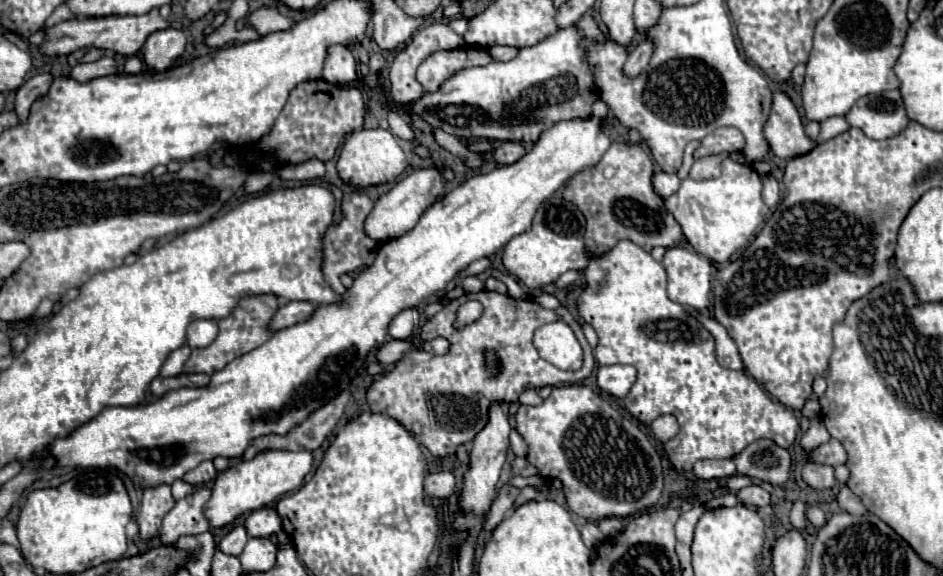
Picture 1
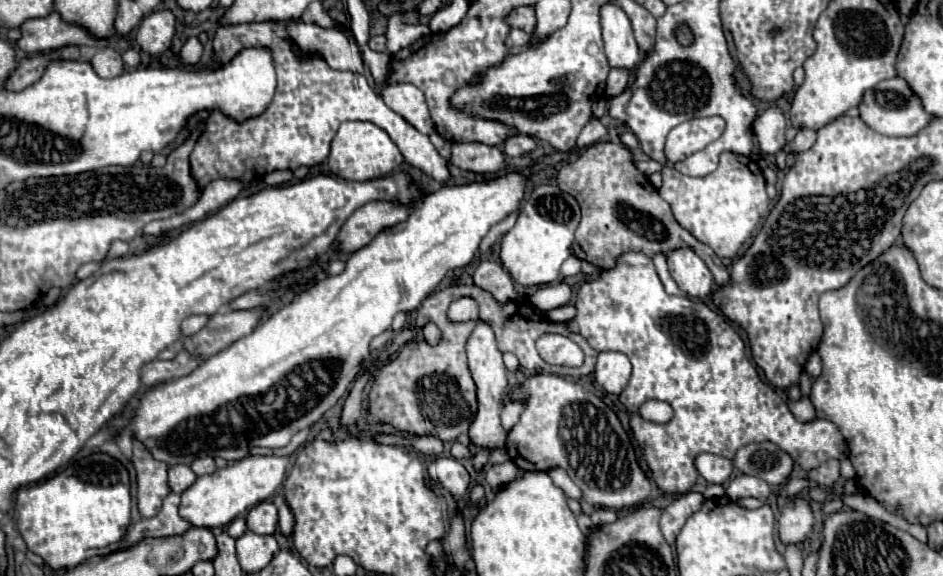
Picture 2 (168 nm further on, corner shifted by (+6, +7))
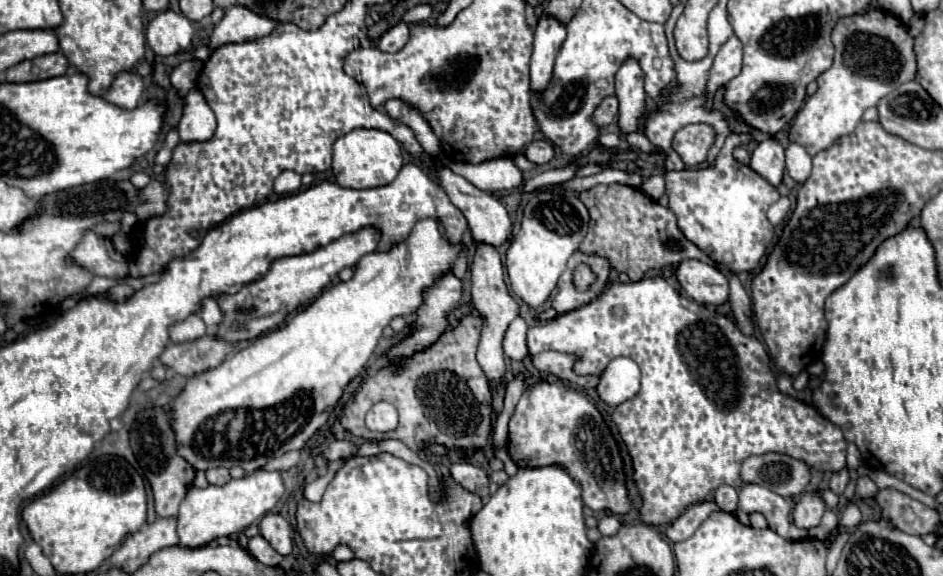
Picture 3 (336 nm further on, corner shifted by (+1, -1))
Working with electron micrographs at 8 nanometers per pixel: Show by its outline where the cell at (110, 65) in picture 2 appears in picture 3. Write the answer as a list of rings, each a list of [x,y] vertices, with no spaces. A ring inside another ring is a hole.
[[[119,71],[103,97],[109,103],[119,103],[119,107],[137,107],[141,95],[143,95],[141,77],[131,71]]]

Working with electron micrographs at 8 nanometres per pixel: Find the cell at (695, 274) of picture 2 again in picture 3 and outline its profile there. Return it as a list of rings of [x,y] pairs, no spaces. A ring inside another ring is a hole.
[[[685,259],[675,269],[675,277],[685,291],[687,297],[691,297],[697,303],[709,303],[709,305],[721,305],[727,301],[729,295],[729,283],[727,277],[697,259]]]

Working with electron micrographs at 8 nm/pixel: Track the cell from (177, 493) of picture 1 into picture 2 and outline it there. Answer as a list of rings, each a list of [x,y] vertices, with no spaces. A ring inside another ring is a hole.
[[[188,465],[170,467],[170,471],[168,471],[168,483],[174,493],[186,491],[194,481],[196,481],[196,475],[194,475],[194,471],[190,471]]]

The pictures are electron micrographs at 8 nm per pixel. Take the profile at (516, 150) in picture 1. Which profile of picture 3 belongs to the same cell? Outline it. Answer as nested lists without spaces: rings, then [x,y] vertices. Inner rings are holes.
[[[545,139],[541,141],[531,141],[527,147],[525,147],[525,157],[535,163],[535,165],[545,165],[551,161],[553,157],[553,145]]]

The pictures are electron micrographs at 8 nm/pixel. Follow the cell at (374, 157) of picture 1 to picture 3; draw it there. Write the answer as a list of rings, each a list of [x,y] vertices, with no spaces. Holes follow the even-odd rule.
[[[353,129],[339,137],[333,145],[333,175],[341,187],[369,189],[389,185],[403,167],[403,153],[399,143],[379,129]]]

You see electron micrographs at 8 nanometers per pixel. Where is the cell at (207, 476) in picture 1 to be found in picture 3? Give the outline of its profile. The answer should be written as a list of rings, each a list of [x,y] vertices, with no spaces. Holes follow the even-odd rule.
[[[215,467],[215,469],[209,469],[207,471],[207,481],[211,485],[223,485],[227,483],[231,477],[229,477],[229,471],[225,467]]]

